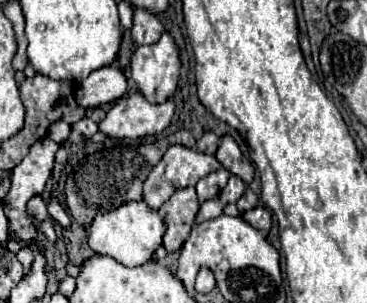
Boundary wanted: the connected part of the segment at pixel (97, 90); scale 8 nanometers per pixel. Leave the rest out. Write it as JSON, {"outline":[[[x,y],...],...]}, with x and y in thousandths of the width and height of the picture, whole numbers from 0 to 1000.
{"outline":[[[294,215],[294,221],[251,234],[218,274],[207,300],[207,333],[234,360],[240,353],[256,360],[338,320],[343,300],[349,300],[349,267],[338,234],[322,215]]]}

